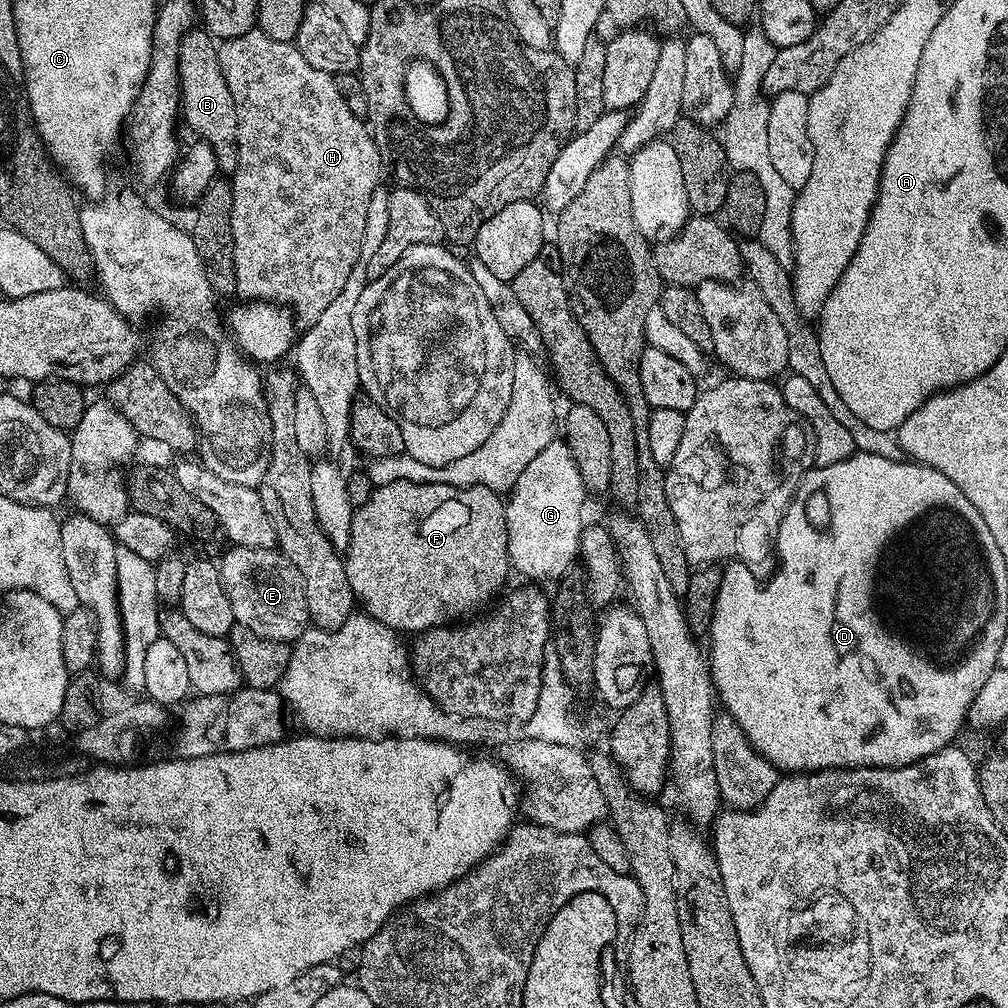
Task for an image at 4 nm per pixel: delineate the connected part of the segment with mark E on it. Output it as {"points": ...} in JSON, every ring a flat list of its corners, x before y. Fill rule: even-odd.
{"points":[[232,546,227,550,224,557,219,557,218,567,236,623,267,640,295,642,309,623,304,583,298,570,276,548]]}

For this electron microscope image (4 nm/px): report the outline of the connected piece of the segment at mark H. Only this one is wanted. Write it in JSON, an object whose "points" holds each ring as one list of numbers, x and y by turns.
{"points":[[253,30,238,38,223,41,218,47,217,54,222,74,225,75,226,84,237,108,238,164,236,172,230,176,234,194,230,226,234,242,235,295,244,302,266,300,269,304,281,305,294,313,294,319,301,329,306,329,314,326,314,322,318,322,318,317,326,311,326,306,330,306,330,302,334,302,334,298,342,294,342,286,346,286,346,278,350,278,350,270,354,270,354,262,358,262,358,254,362,250,362,234,366,234,366,209,370,207,370,198,374,190,382,184,380,151,367,123,361,117,359,120,352,113,351,106,344,101,344,96,336,85,337,77,310,66,295,43,274,42,274,38,270,38,266,33]]}

